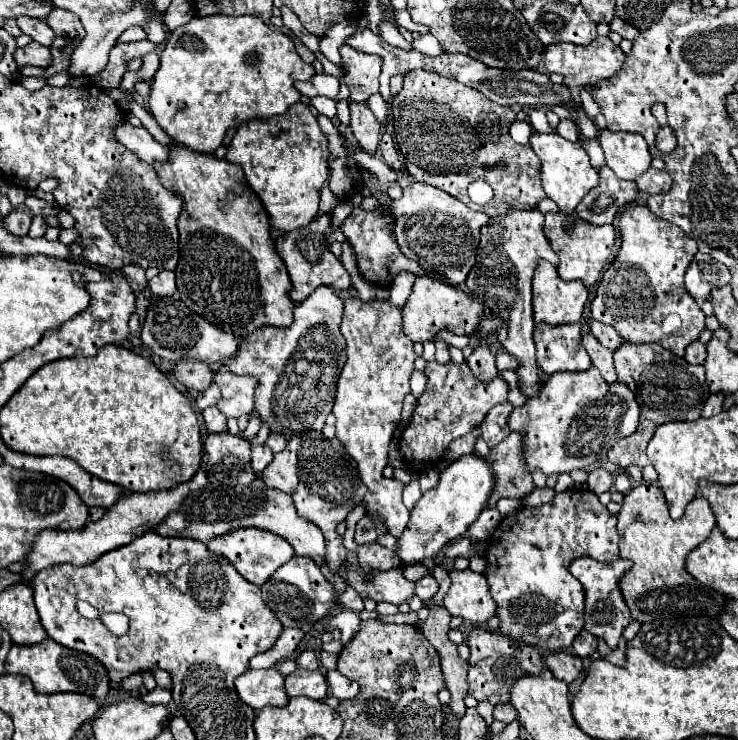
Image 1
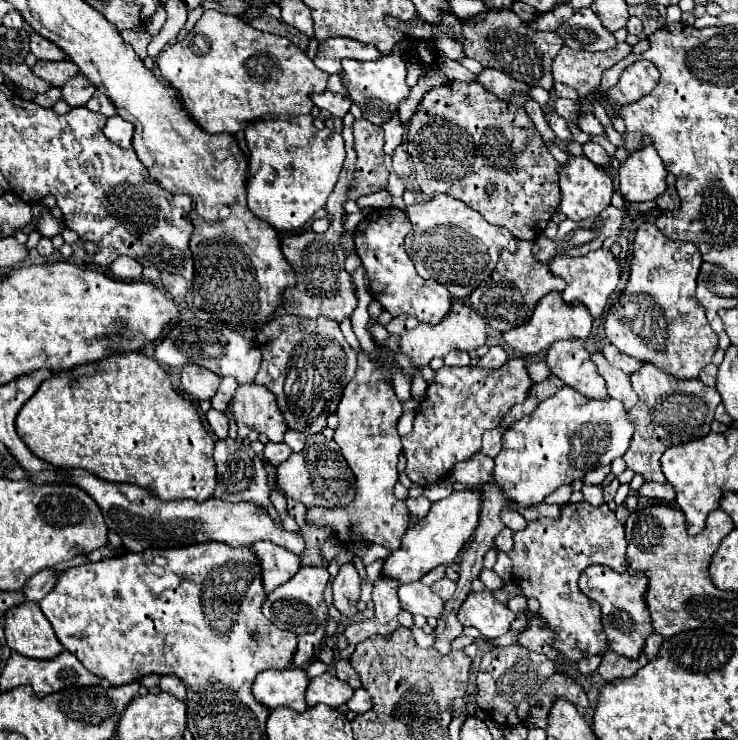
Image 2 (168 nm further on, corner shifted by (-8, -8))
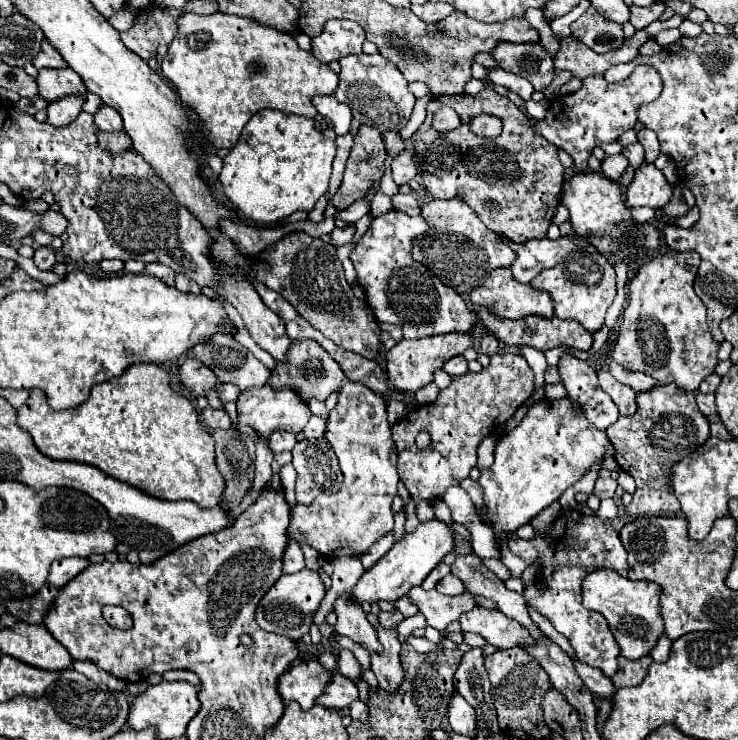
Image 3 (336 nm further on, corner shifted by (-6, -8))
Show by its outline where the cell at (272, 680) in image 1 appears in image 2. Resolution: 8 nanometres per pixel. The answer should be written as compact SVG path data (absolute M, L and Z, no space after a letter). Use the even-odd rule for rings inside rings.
M286 668L286 670L266 670L258 674L254 680L252 692L258 702L266 704L270 710L278 706L294 708L296 712L304 712L306 704L306 688L310 678L304 668Z

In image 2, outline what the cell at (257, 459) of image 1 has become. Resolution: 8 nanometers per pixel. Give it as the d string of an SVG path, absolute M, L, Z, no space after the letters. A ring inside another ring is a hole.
M266 442L264 444L264 456L272 462L272 464L282 464L284 460L288 460L288 456L292 454L292 450L286 446L286 444L282 444L282 442L278 442L278 444L274 444L274 442Z

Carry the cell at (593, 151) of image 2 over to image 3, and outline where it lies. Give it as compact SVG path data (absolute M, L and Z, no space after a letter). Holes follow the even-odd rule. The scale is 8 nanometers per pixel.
M622 154L606 156L602 160L602 174L608 176L610 180L618 180L622 176L622 172L626 170L626 166L628 166L628 160Z

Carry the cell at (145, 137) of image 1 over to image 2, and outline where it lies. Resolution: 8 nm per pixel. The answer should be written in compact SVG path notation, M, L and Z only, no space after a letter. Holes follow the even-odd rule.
M118 114L116 116L110 116L106 120L106 126L104 126L104 136L108 140L112 140L114 144L122 146L122 148L130 148L130 138L132 138L132 128L130 128L130 122L120 118Z

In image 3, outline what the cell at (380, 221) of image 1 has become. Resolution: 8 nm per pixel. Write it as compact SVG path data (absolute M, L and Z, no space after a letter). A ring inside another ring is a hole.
M392 209L372 220L370 228L350 254L358 280L364 286L366 302L372 306L380 322L402 326L404 338L418 340L446 332L470 332L476 318L468 310L464 298L412 258L412 238L424 232L428 232L428 224L422 216L412 218L400 210Z

